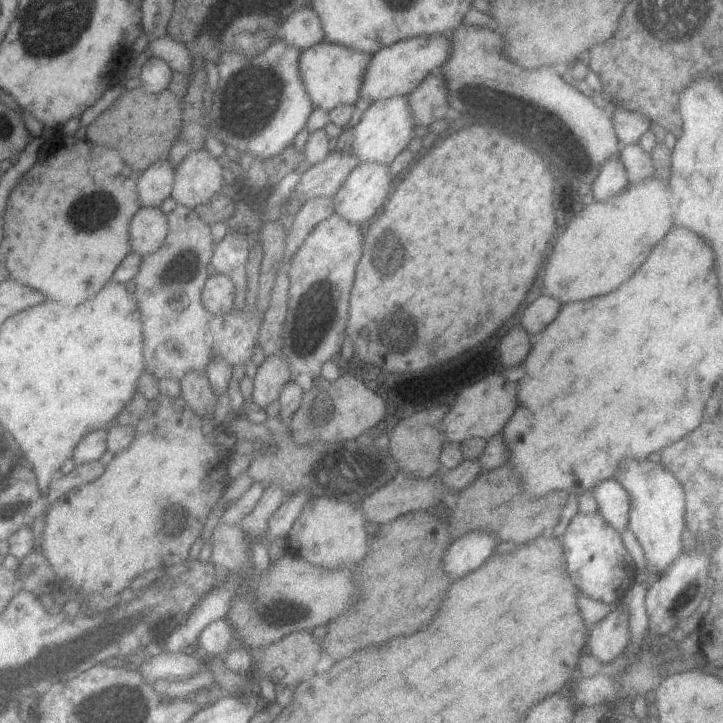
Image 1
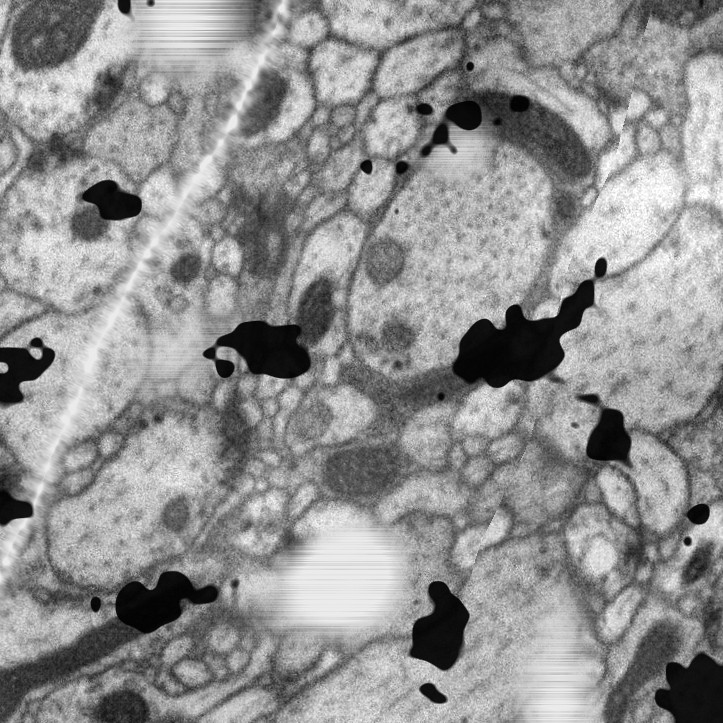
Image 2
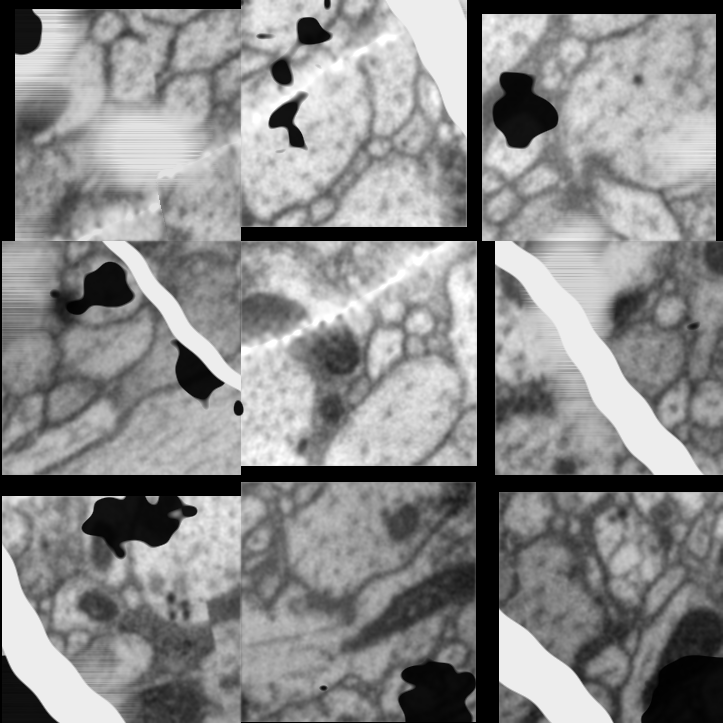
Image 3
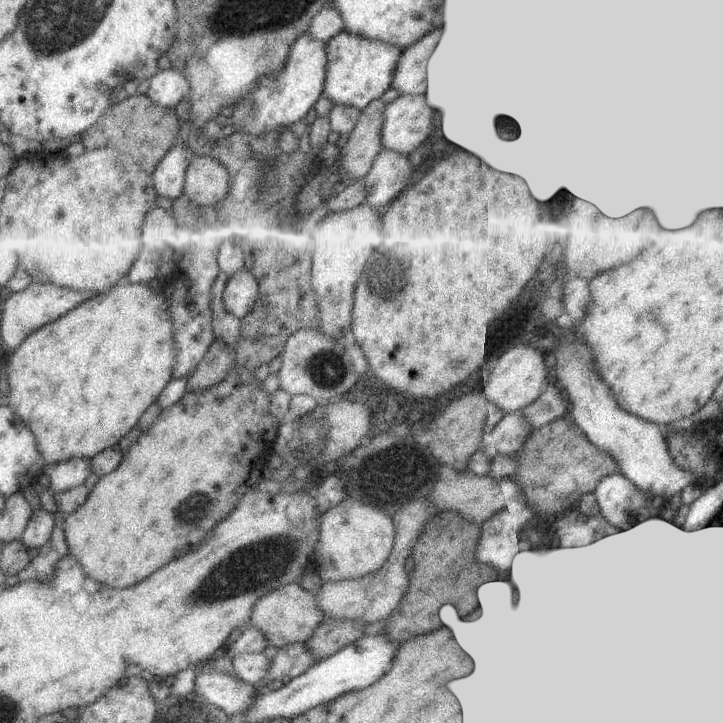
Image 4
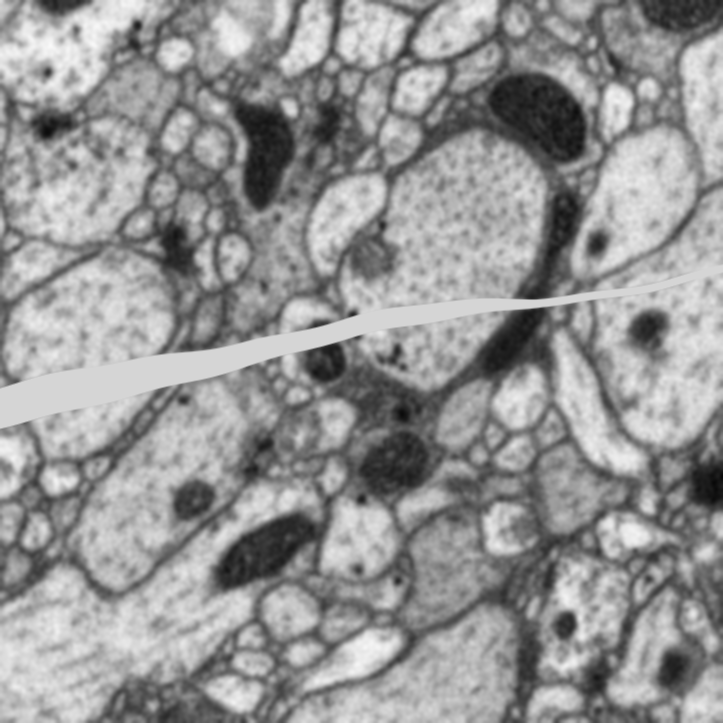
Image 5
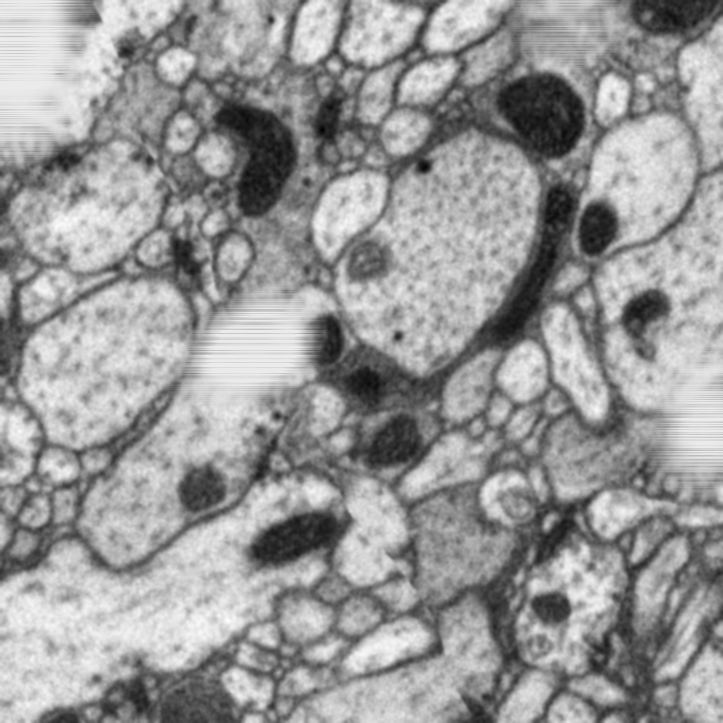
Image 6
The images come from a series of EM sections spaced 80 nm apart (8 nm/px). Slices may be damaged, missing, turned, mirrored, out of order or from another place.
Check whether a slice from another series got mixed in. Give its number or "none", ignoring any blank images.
none

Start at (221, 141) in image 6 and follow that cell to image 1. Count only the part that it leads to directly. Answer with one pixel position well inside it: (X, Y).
(196, 179)

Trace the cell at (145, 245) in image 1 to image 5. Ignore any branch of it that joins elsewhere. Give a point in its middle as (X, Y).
(162, 190)

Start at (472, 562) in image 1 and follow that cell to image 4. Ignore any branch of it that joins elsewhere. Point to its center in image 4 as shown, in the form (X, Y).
(505, 540)

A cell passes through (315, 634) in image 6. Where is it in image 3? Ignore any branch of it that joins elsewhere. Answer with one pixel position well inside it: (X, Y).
(29, 362)

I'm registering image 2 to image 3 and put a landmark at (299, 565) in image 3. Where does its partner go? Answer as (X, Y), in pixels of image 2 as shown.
(69, 552)

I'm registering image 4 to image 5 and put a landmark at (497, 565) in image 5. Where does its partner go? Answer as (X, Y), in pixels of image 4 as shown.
(503, 567)

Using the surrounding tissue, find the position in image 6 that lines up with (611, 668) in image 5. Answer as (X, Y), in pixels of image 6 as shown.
(604, 647)

